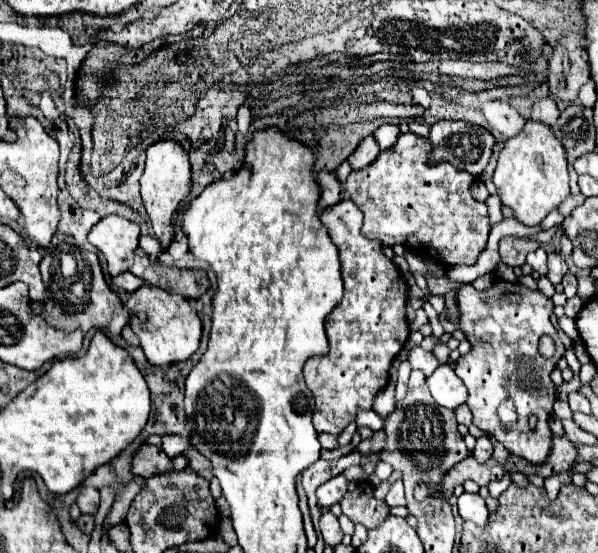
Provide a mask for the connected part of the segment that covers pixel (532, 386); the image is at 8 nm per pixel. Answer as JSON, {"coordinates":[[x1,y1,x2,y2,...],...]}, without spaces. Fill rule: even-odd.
{"coordinates":[[494,281,492,287,484,291,462,285,456,291,456,305,460,311,460,329,470,341,472,351,458,359,454,371,468,387,466,405,472,411,474,425,484,433,492,433,510,453,524,457,530,463,544,463,552,439,548,417,552,413,552,403,556,401,550,371,556,367,558,359,564,357,564,345,550,321,554,303,540,291,524,287,520,281],[484,315,490,315,492,323,488,321,488,327,480,335,476,323],[542,335,552,335,556,341,552,359,544,359,538,353],[530,415,536,415,538,419,536,429,528,427]]}

